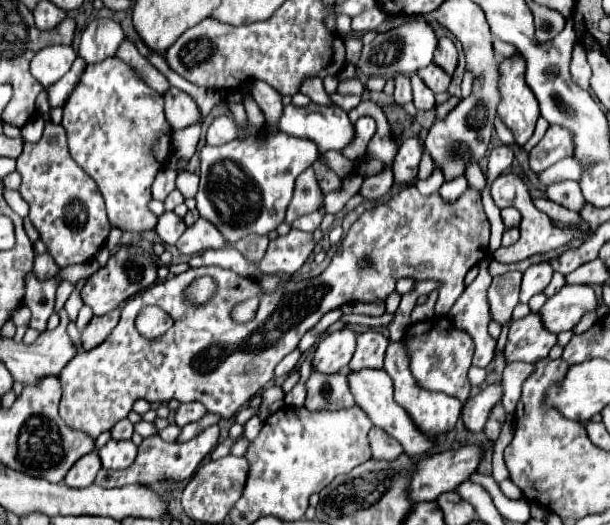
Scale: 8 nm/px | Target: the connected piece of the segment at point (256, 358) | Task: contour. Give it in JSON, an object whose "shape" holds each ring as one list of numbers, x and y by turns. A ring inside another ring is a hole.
{"shape":[[405,185,395,197,391,197,385,203,377,203,375,207,367,209,349,229,347,237,343,239,343,247,339,245,337,253,333,255,329,267,313,279,307,281,287,281,281,285,273,295,261,295,259,285,255,279,241,277,233,271,225,271,219,267,199,267,189,269,187,273,175,275,171,279,165,279,163,283,157,283,153,287,147,287,145,291,131,297,123,309,121,319,117,327,111,331,111,335,97,345,91,351,81,351,75,355,61,371,59,381,63,387,63,397,59,405,59,415,65,421,65,425,71,425,71,429,77,429,93,439,97,439,101,433,109,431,117,421,125,419,131,411,135,399,143,397,149,403,169,403,171,399,179,401,201,401,209,413,221,415,221,419,229,419,235,415,259,389,263,389,273,379,275,365,291,353,301,337,315,327,315,323,331,309,337,309,343,303,381,303,385,301,393,291,399,279,411,277,415,281,437,281,439,283,438,298,435,304,437,315,447,315,457,297,465,289,465,275,471,267,481,263,489,255,489,235,491,235,491,223,483,211,481,205,481,191,475,187,467,187,465,193,453,201,447,203,443,197,435,191,433,195,425,197,417,191,417,187],[367,259,367,265,361,267,359,263],[199,277,211,277,217,283,217,289,213,297,203,305,193,305,185,297,185,291,191,283,195,283],[259,297,259,309,249,323,237,323,231,317,231,311,251,299],[143,307,161,307,167,315,175,319,173,327,165,331,161,337,147,339,143,337,135,327,135,317]]}

